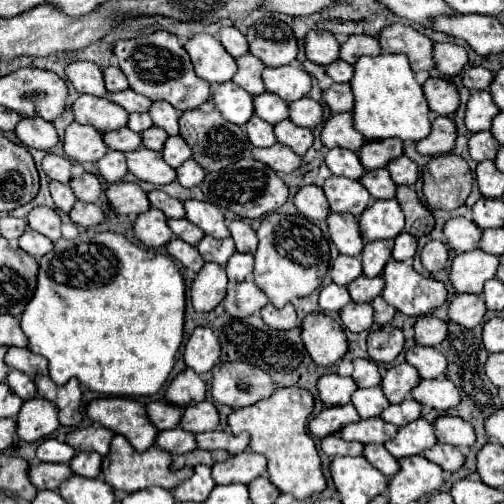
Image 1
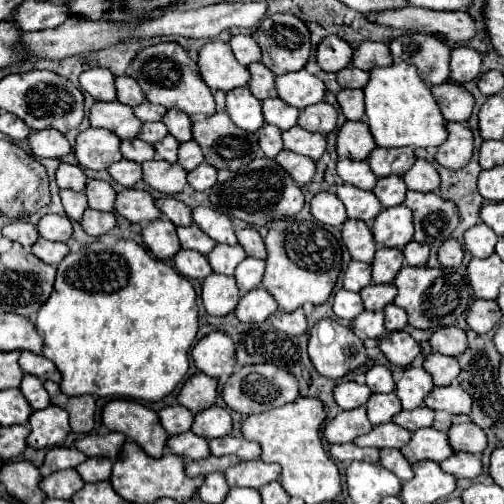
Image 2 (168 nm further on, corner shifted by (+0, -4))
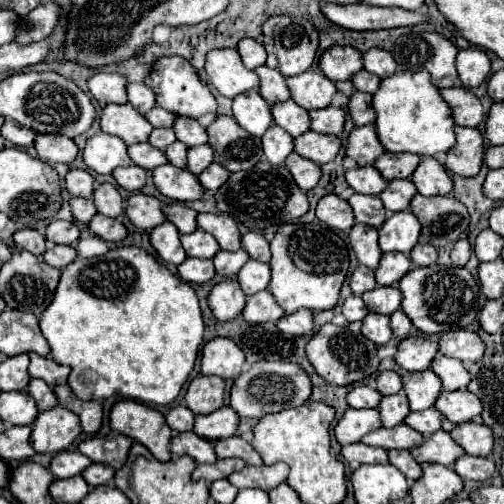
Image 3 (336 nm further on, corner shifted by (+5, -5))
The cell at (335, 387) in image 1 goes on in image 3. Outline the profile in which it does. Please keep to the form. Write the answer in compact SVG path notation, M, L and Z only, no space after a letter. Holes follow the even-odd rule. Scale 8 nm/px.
M358 385L358 387L354 387L354 389L346 395L348 407L354 407L354 409L376 407L380 399L382 399L382 395L380 395L376 389L366 387L366 385Z

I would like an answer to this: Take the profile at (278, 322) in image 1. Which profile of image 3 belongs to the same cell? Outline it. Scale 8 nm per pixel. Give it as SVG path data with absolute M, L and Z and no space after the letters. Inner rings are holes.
M300 309L296 313L290 313L290 315L284 315L282 319L276 321L276 327L282 331L282 333L288 333L288 335L306 335L308 331L312 331L312 311L310 309Z

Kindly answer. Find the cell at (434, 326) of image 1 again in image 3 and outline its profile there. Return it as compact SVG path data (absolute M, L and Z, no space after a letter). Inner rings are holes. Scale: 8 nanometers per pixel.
M448 331L440 337L440 353L462 363L474 363L484 353L480 337L472 331Z

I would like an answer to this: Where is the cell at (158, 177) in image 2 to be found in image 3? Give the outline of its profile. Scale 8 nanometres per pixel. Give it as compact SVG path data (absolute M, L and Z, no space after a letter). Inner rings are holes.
M170 163L160 165L152 171L154 175L154 185L156 189L174 201L196 201L202 195L202 185L196 179L196 175L192 175L188 169L178 169Z

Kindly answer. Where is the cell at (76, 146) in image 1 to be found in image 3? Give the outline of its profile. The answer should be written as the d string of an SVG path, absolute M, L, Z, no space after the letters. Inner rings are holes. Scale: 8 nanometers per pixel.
M96 133L86 141L86 147L82 151L84 163L96 171L96 173L112 173L116 167L126 167L130 165L130 157L126 153L126 143L108 133Z

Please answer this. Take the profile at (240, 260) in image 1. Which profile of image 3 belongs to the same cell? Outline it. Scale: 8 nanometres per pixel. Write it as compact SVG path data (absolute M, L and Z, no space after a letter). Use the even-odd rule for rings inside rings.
M250 259L242 265L236 279L238 279L238 283L246 295L254 295L254 293L268 287L270 267L268 267L268 263L260 263L260 261Z

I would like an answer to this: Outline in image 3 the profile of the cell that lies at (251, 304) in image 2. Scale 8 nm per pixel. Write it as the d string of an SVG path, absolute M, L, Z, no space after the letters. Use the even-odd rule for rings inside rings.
M260 291L248 297L246 307L242 311L242 317L248 323L266 323L266 321L278 321L278 317L282 317L284 311L280 309L280 305L274 301L274 297L268 291Z

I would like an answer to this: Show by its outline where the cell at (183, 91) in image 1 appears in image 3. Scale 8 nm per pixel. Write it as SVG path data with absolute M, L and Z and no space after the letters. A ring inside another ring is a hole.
M160 57L156 59L156 71L152 73L152 89L156 93L156 105L160 105L166 111L172 111L176 115L198 119L204 113L216 111L216 99L210 93L208 85L200 81L196 69L190 65L190 61L182 57Z

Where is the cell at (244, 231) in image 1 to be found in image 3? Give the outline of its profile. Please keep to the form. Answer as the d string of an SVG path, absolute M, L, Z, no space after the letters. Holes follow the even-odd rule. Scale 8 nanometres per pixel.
M246 233L242 235L242 249L248 251L248 255L256 261L270 261L270 249L268 249L268 241L260 235L260 233Z

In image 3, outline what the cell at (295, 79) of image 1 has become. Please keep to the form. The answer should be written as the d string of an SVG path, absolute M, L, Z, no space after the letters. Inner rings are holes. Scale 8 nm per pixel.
M304 71L294 77L286 77L290 97L304 109L322 109L328 107L336 87L330 79L316 71Z

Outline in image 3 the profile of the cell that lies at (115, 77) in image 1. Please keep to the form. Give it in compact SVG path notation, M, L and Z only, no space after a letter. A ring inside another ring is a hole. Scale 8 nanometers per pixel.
M128 83L126 85L126 95L128 95L128 103L138 111L138 113L148 113L154 107L154 91L148 85L134 85Z

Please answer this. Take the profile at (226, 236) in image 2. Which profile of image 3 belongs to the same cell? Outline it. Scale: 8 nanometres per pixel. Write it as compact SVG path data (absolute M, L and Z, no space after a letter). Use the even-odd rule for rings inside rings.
M198 213L198 227L212 233L222 251L238 251L240 249L240 231L230 215L222 213Z

